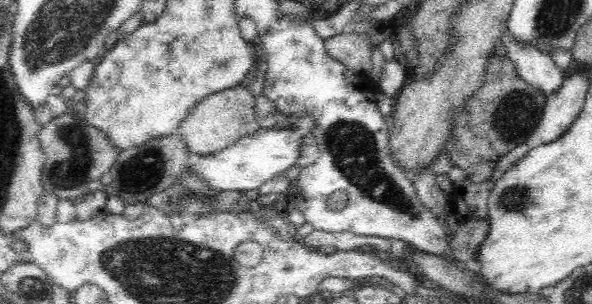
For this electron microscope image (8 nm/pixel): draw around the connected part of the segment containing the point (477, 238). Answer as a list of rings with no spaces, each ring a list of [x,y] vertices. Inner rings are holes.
[[[483,218],[461,223],[459,229],[450,234],[449,238],[453,257],[457,261],[463,261],[463,263],[468,263],[474,267],[478,247],[485,241],[489,228],[488,220]]]

